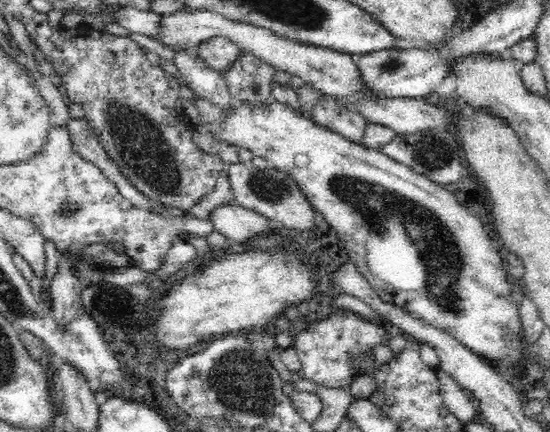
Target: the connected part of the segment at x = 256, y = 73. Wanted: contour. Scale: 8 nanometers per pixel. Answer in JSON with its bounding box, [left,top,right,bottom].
[220,51,306,106]

